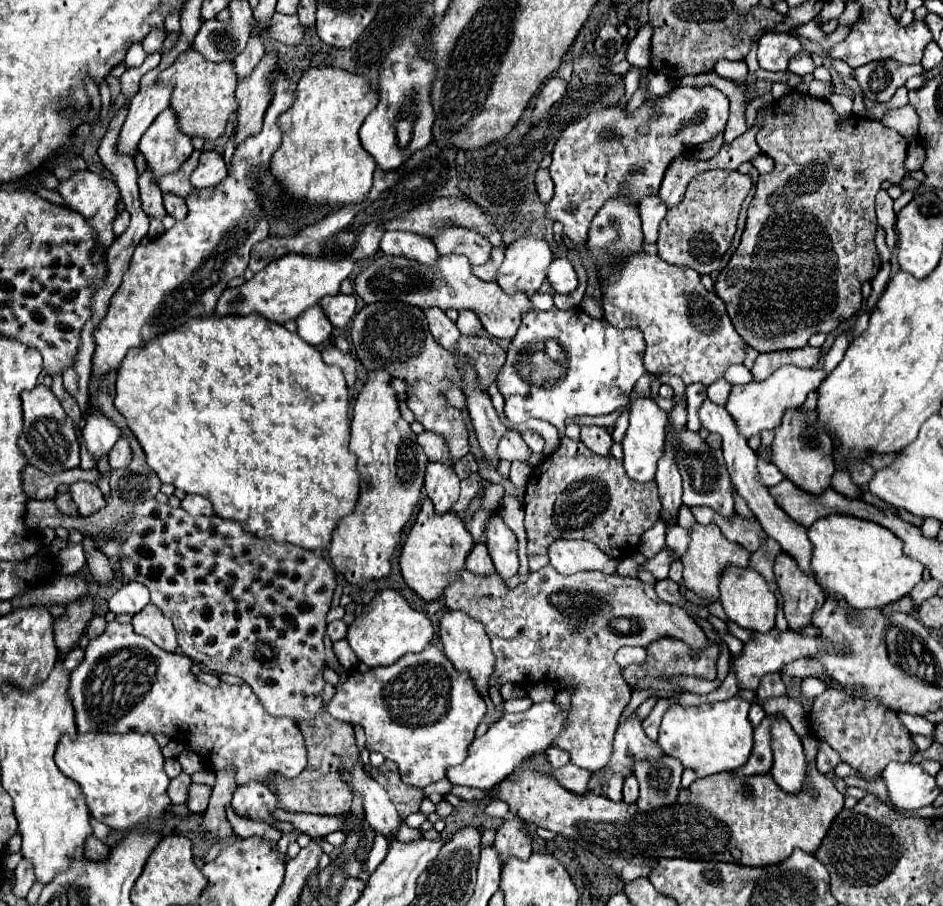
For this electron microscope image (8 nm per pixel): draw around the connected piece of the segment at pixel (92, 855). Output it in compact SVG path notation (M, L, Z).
M91 836L91 838L87 840L87 846L85 846L85 858L89 858L91 862L99 862L99 860L107 858L109 852L111 852L109 846L105 846L103 842L99 842L95 836Z

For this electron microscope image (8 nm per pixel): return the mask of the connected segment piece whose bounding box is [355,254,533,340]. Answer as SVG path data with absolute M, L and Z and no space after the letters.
M381 256L375 258L367 268L363 268L355 278L355 292L363 298L365 304L371 302L405 302L419 308L437 306L441 310L473 310L483 328L493 338L513 340L517 328L521 326L521 316L533 310L531 300L523 294L505 294L495 282L483 282L471 272L471 264L463 256L441 256L437 262L437 272L419 262L407 260L403 256Z

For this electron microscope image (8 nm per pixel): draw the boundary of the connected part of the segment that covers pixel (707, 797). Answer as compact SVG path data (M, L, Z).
M807 734L801 742L805 744L805 756L809 760L807 780L817 796L791 796L783 792L769 774L737 778L723 772L697 778L687 790L679 792L679 800L671 808L667 806L657 812L639 814L633 806L613 802L601 794L589 792L587 796L575 796L567 792L555 776L551 776L551 764L543 752L543 756L527 758L515 772L511 772L511 776L507 776L507 780L493 786L487 800L507 802L509 810L523 822L565 834L603 860L631 862L639 852L655 854L659 858L733 862L729 850L739 848L743 854L739 864L763 868L781 864L795 848L815 856L823 836L827 836L831 822L845 802L845 796L833 786L833 782L815 768L817 738Z

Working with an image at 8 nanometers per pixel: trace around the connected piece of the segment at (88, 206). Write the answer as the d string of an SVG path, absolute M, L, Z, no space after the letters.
M81 170L81 172L75 172L69 180L61 182L57 192L63 196L65 204L67 204L71 210L75 210L75 212L79 212L79 214L85 216L87 224L95 230L99 242L101 242L105 248L109 248L109 246L113 244L113 240L115 240L115 234L113 234L113 230L111 230L111 224L113 224L113 218L117 216L117 210L115 210L115 204L117 204L117 200L119 200L119 190L117 190L117 186L115 186L111 180L107 180L107 178L103 178L103 176L95 174L95 172Z

